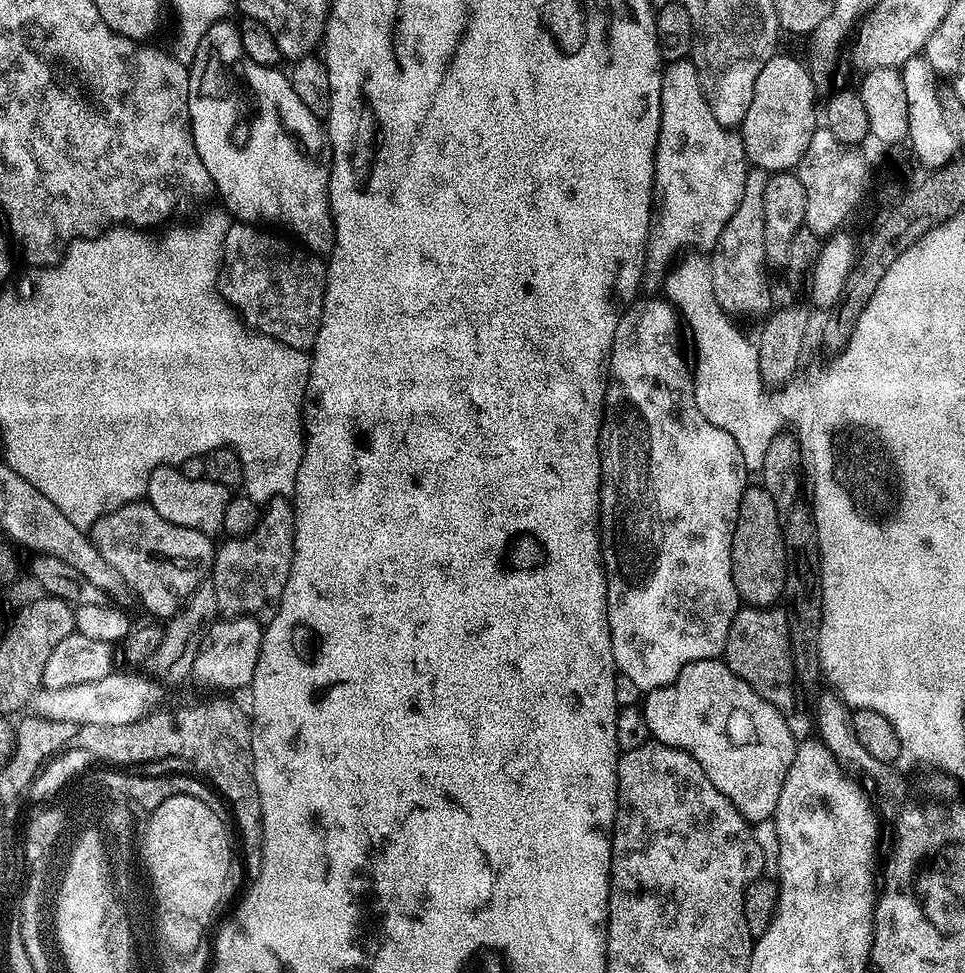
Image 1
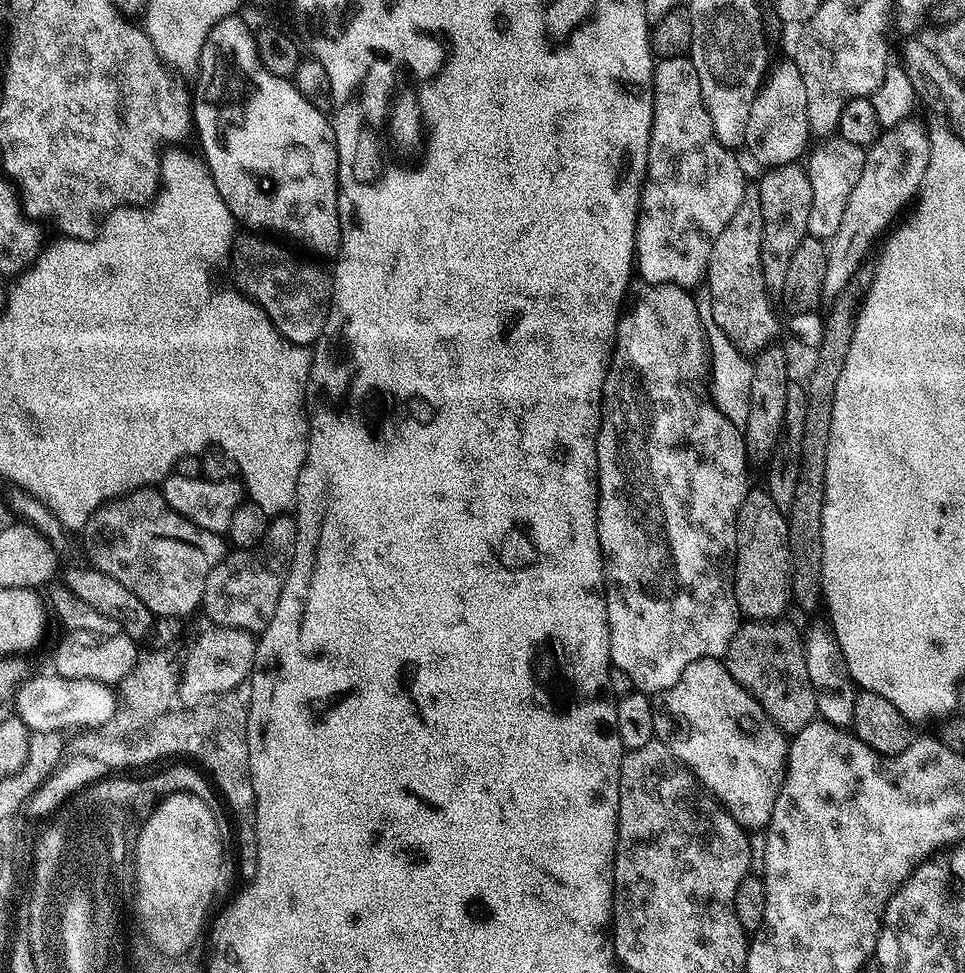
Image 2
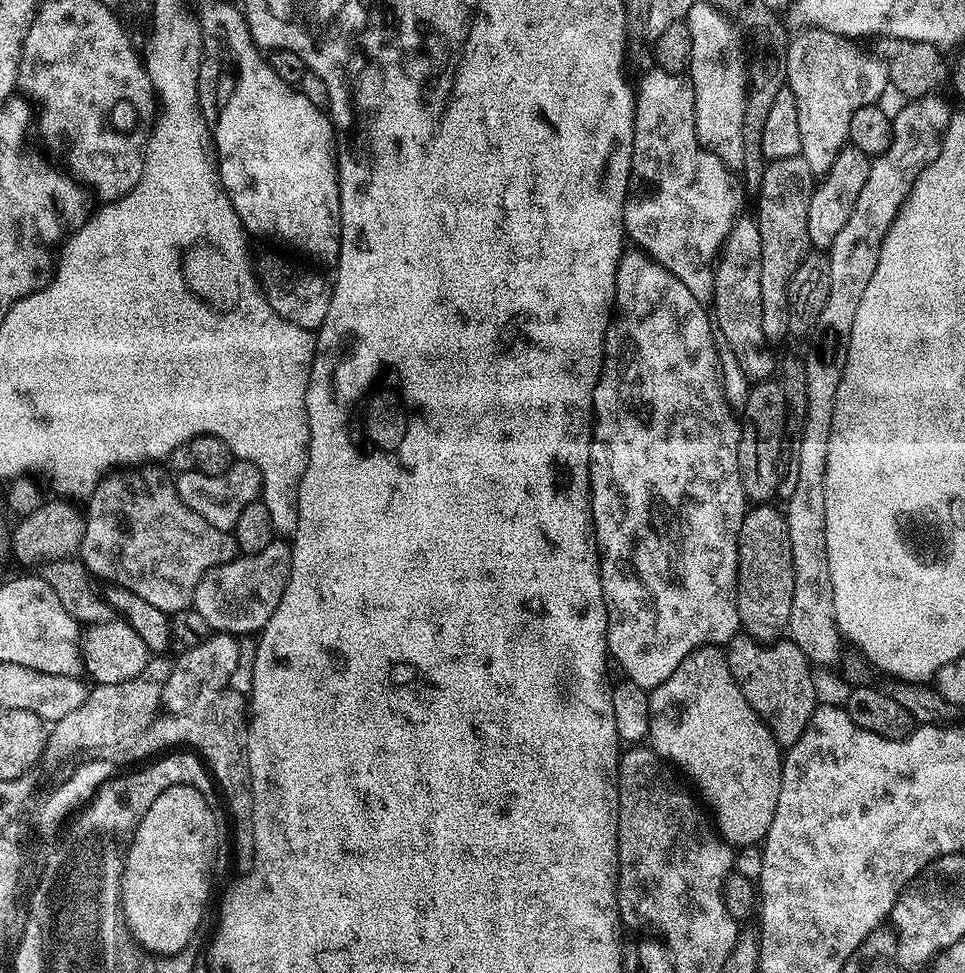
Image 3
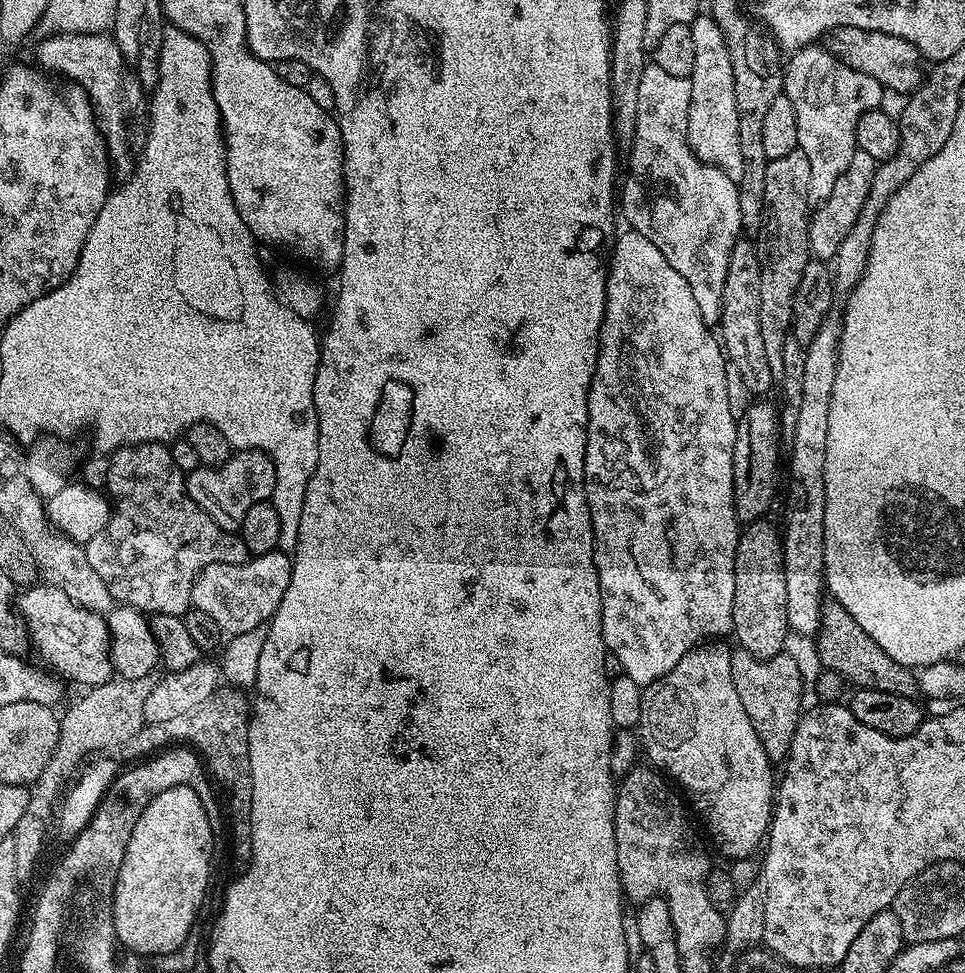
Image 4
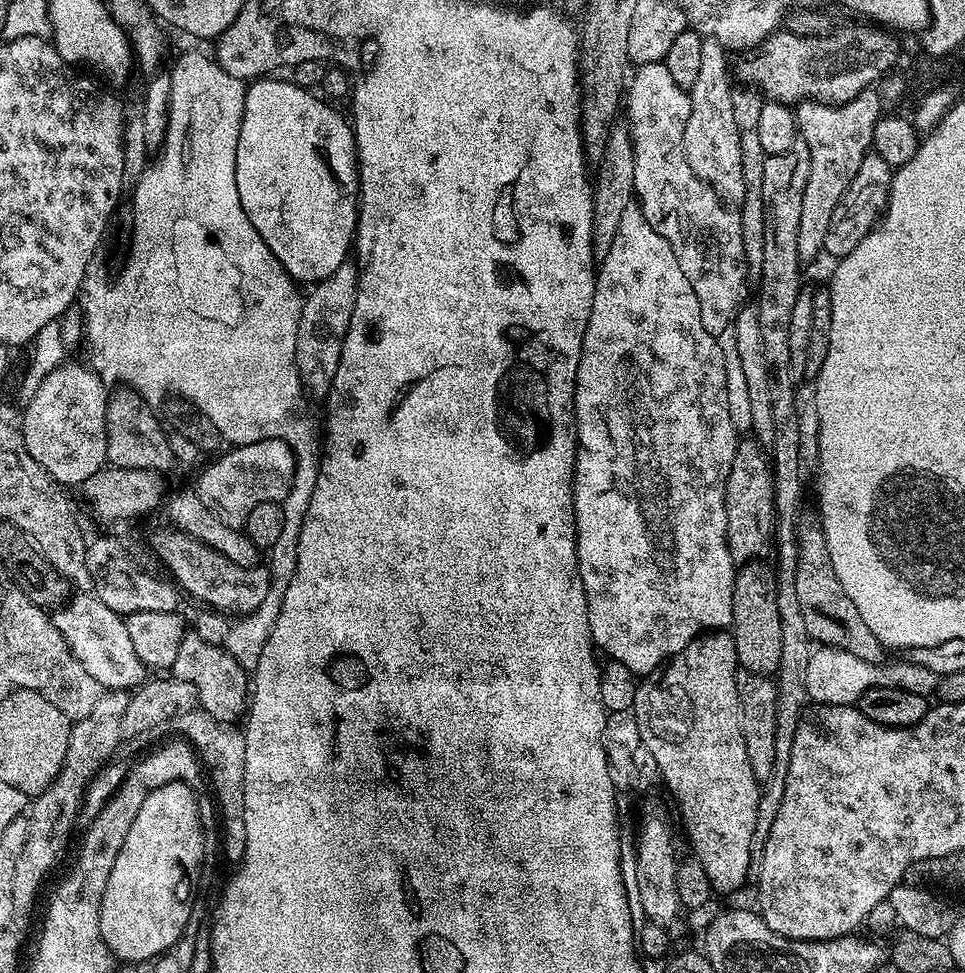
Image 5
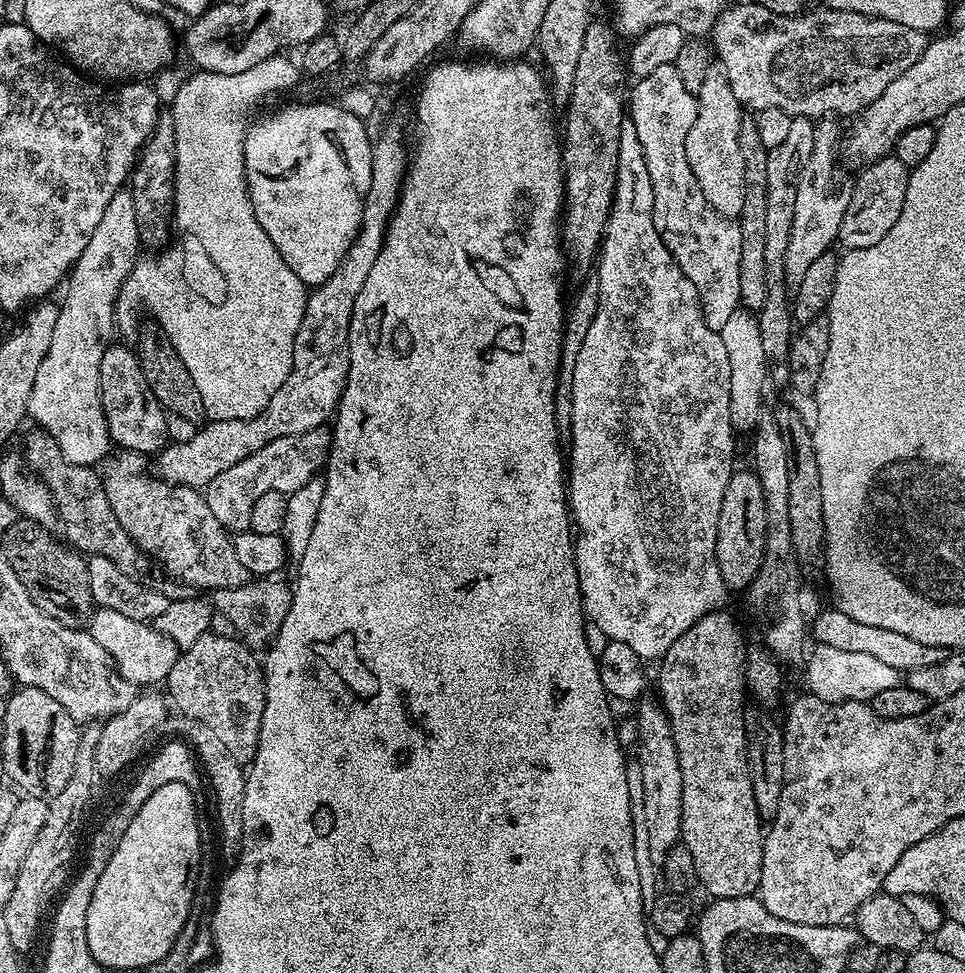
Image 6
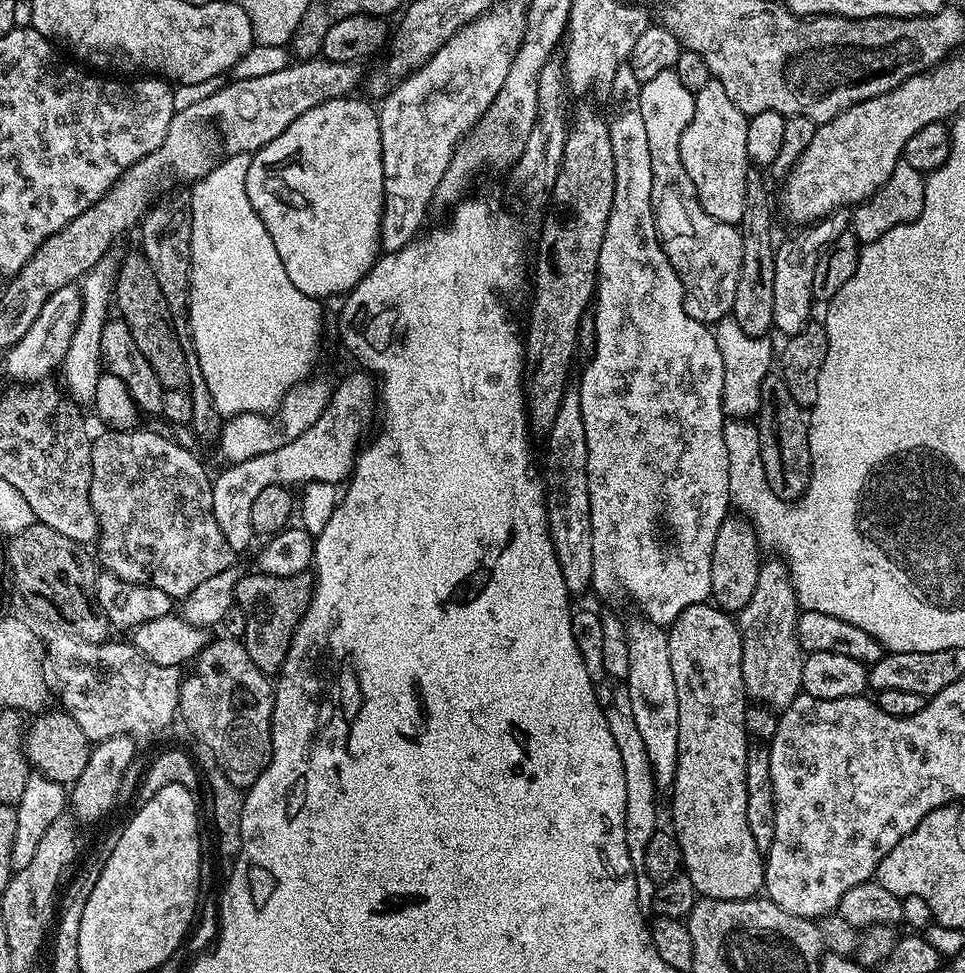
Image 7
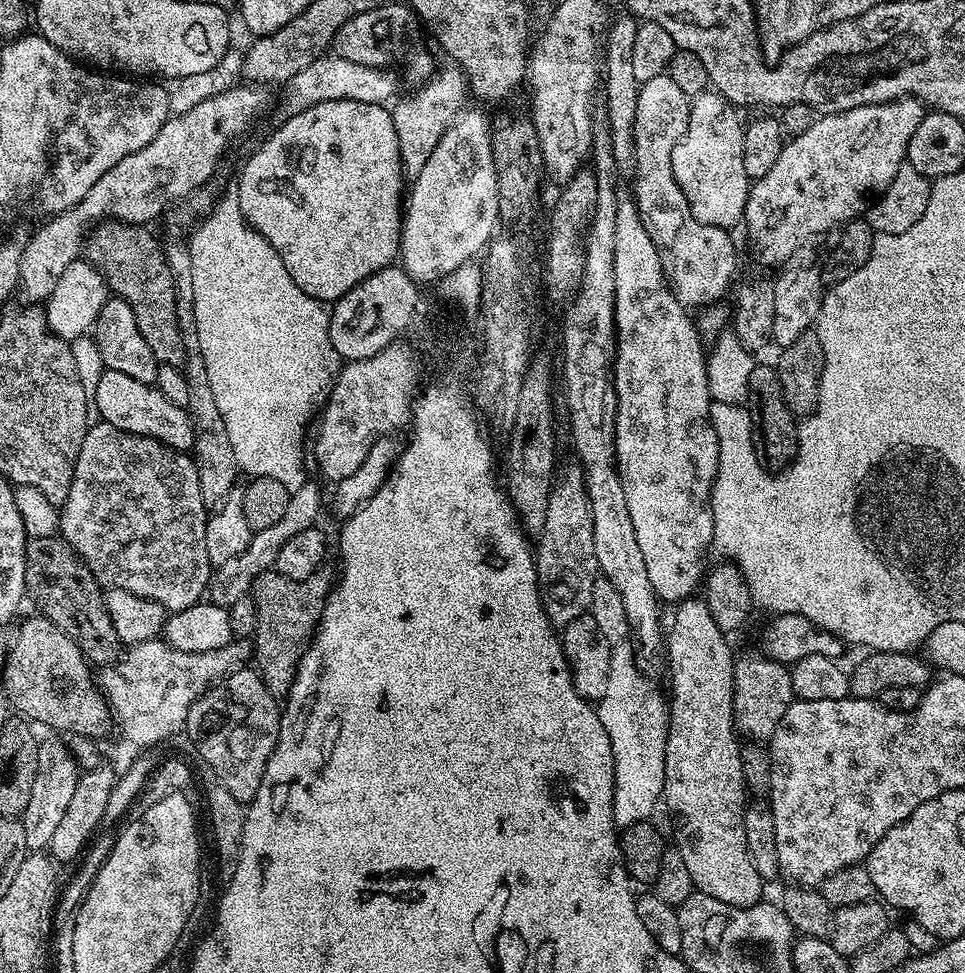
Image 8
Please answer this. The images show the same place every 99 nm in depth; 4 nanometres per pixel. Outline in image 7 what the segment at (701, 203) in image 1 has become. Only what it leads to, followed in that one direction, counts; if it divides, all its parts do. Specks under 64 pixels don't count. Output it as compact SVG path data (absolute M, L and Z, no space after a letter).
M675 70L663 72L655 78L643 81L642 119L646 122L646 142L650 145L650 170L652 171L652 198L656 213L656 233L660 235L660 244L664 247L666 258L670 258L670 266L678 274L684 287L684 308L698 322L715 326L723 316L729 315L734 306L734 290L738 290L738 274L742 270L742 238L737 225L718 222L718 218L710 218L706 210L702 210L698 194L694 190L694 182L690 182L690 174L686 174L686 166L682 166L680 143L686 126L690 126L690 118L694 118L695 95L681 80Z

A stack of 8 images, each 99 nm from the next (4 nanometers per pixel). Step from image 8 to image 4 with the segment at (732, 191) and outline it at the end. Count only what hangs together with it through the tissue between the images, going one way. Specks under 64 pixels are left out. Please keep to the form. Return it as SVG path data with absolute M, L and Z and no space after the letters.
M707 14L697 15L691 26L694 34L694 70L690 77L692 101L688 115L688 145L699 160L714 166L722 174L726 174L726 178L738 182L742 178L744 159L742 158L742 146L738 146L738 102L734 102L734 70L730 67L730 54L726 50L724 31Z

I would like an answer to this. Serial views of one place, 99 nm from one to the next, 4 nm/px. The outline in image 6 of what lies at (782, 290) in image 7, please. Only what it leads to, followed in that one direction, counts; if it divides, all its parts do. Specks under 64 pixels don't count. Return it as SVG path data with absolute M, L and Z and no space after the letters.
M820 118L815 121L816 129L814 130L814 150L810 154L810 158L806 162L806 166L802 170L802 174L798 178L798 199L794 202L794 226L790 230L790 243L786 246L786 254L784 255L784 282L788 285L789 289L796 289L798 285L802 282L802 278L806 275L809 266L811 266L814 261L818 258L822 258L824 252L829 251L837 243L838 237L840 235L840 227L842 226L842 218L846 218L846 206L850 206L850 194L852 193L851 187L846 183L844 185L844 176L842 173L836 169L836 156L838 160L838 149L842 144L842 128L840 132L841 121L836 118Z

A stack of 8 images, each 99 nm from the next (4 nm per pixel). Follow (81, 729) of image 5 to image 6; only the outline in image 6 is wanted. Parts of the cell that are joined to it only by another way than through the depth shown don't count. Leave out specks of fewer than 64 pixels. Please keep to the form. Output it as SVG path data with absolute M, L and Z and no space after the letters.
M88 726L83 729L80 753L77 755L73 774L66 782L65 789L48 800L46 826L42 826L30 854L26 854L26 862L22 862L24 871L21 873L20 883L16 885L15 896L12 896L12 903L8 904L7 913L4 915L6 930L10 930L10 942L14 942L14 948L29 947L46 902L52 897L53 892L56 892L56 888L59 888L60 883L64 882L69 857L81 847L80 827L84 824L84 811L92 800L92 787L95 786L96 780L98 781L93 749L99 737L100 733L95 727Z

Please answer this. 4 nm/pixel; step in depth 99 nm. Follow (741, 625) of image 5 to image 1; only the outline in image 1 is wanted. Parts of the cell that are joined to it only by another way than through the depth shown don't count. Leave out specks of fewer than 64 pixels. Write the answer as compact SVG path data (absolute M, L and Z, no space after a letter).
M762 486L744 489L738 506L738 522L732 535L732 573L741 601L753 608L771 608L783 597L787 576L782 513Z

